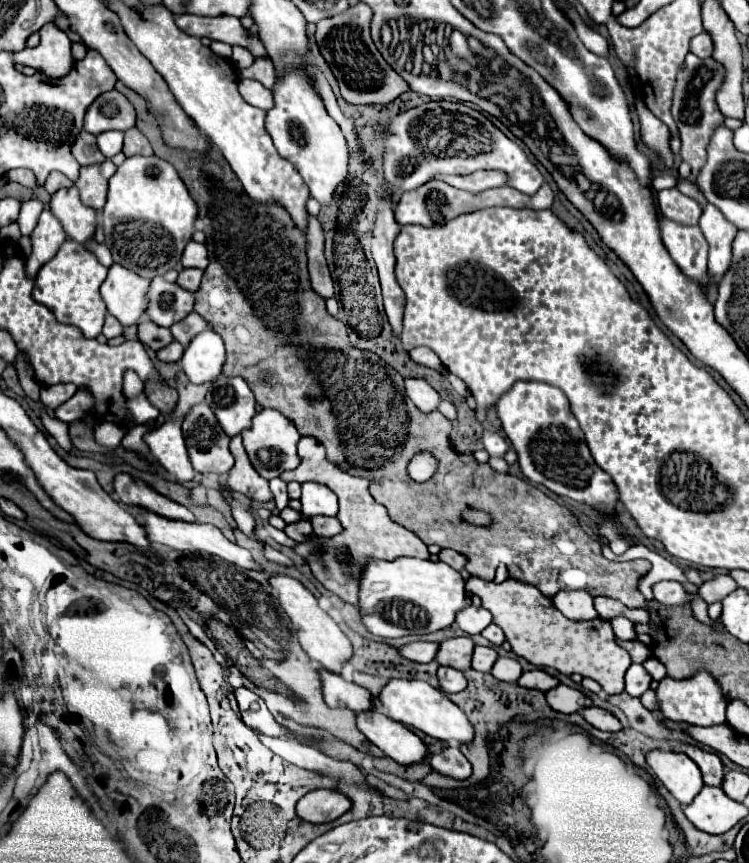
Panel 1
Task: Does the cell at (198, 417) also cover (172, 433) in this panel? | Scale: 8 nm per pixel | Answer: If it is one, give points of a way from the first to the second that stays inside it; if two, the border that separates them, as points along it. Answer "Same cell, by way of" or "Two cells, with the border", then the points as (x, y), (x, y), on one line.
Two cells, with the border (183, 418), (182, 431), (186, 442), (186, 449), (188, 452), (190, 463), (192, 464), (192, 467), (195, 469), (196, 473)

